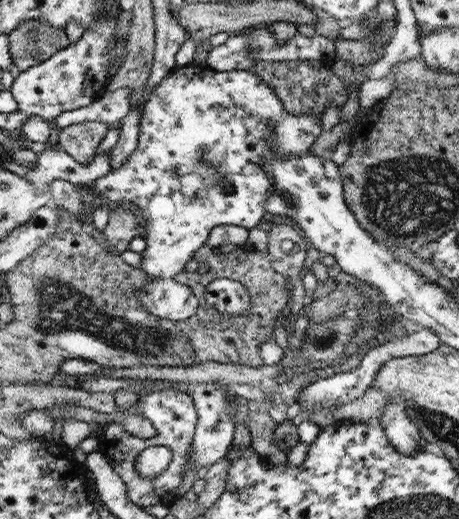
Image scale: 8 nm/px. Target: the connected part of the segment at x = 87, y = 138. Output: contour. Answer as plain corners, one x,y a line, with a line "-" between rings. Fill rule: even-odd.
100,121
78,123
60,129
57,144
78,165
89,166
109,131
108,127

